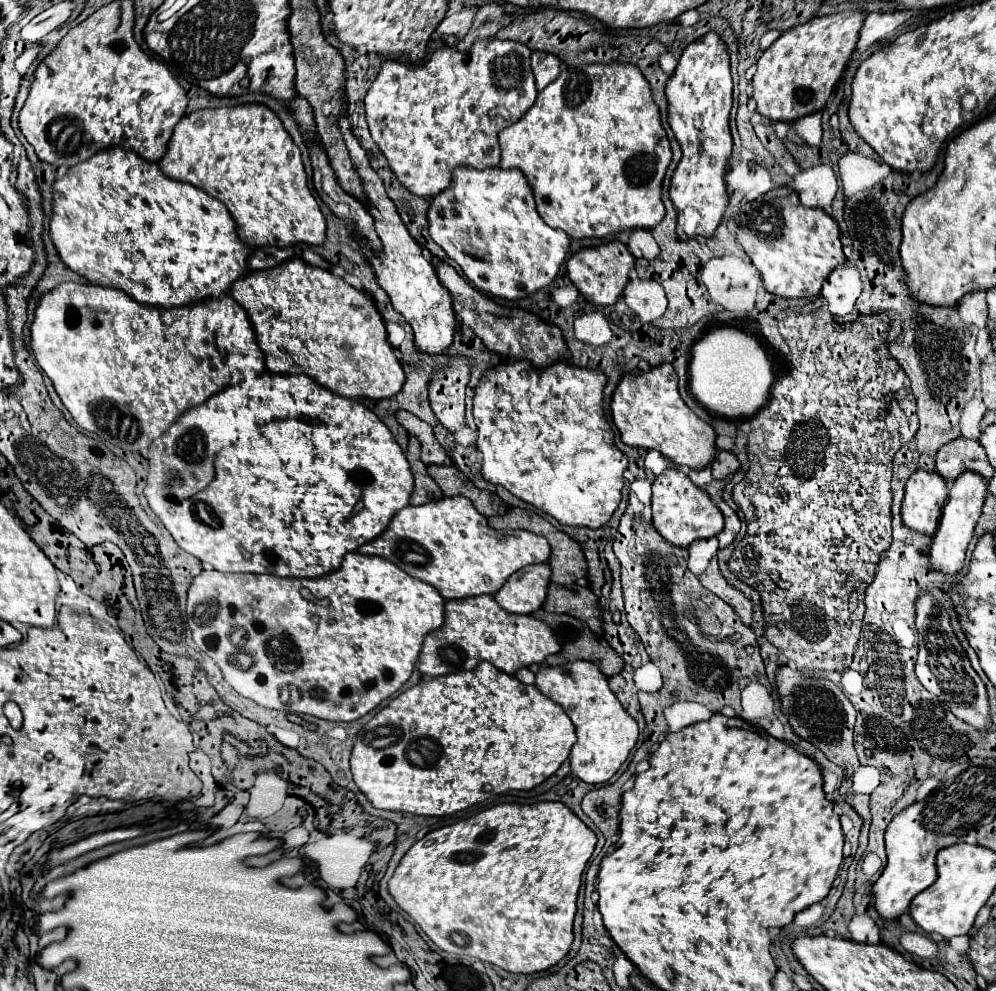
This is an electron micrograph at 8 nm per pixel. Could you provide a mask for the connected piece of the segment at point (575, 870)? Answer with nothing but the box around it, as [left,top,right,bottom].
[388,801,596,973]

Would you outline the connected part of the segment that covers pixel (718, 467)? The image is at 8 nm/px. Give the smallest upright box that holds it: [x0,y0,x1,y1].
[712,451,740,479]

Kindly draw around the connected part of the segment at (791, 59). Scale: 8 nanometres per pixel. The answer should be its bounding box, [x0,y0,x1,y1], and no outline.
[752,11,866,123]

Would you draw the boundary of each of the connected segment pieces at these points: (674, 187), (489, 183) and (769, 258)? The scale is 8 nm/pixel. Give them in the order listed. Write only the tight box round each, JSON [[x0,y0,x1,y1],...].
[[666,33,732,239],[428,169,570,299],[736,187,846,299]]

